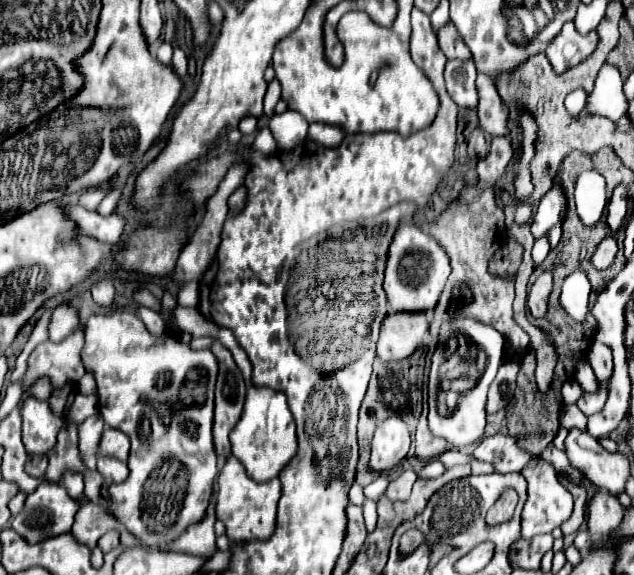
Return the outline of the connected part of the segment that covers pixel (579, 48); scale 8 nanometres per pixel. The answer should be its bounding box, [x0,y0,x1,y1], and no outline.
[545,22,597,74]

